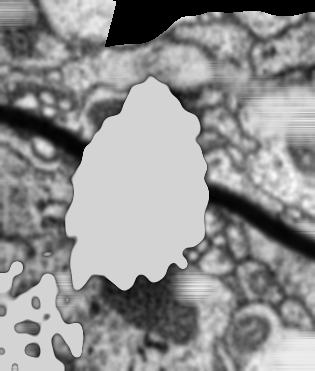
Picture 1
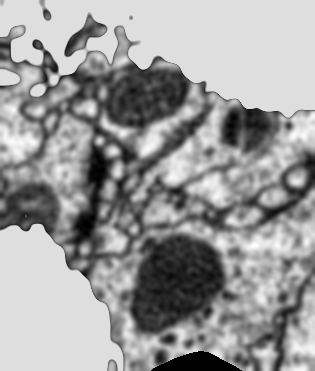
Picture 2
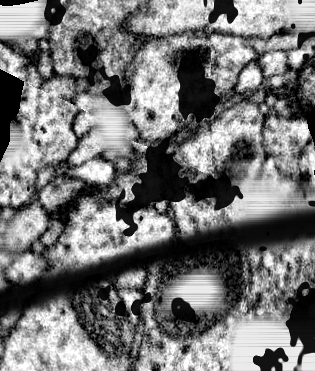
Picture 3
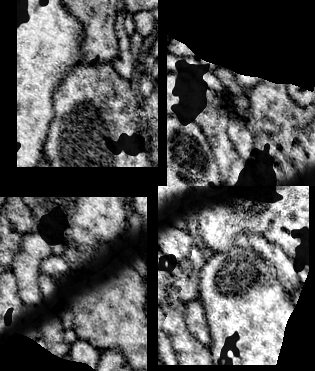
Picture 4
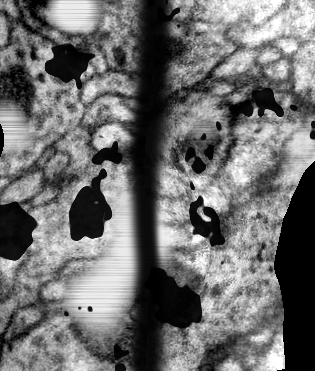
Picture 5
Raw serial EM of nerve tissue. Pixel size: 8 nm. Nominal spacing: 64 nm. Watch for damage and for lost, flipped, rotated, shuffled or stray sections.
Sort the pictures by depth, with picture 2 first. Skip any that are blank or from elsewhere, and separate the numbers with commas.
2, 1, 4, 5, 3

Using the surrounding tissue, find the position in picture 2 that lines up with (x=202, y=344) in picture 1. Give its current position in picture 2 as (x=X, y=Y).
(x=126, y=328)

